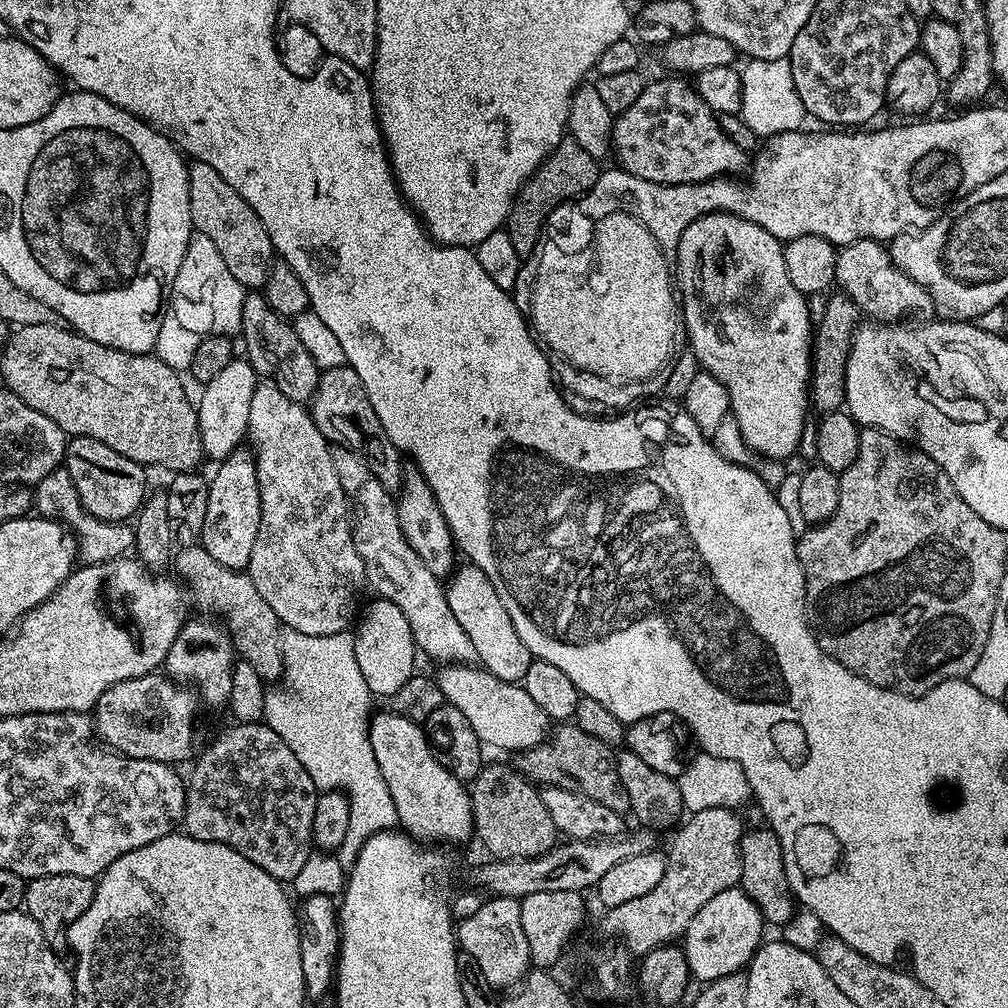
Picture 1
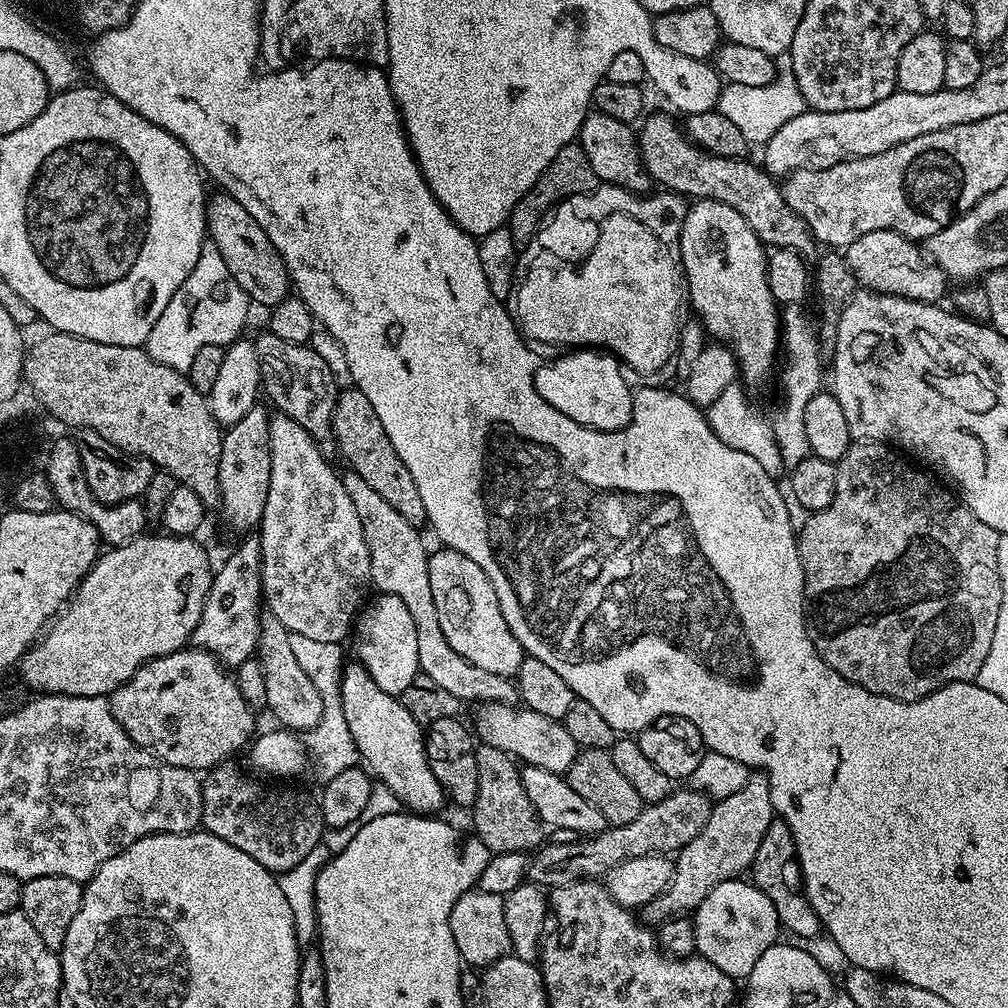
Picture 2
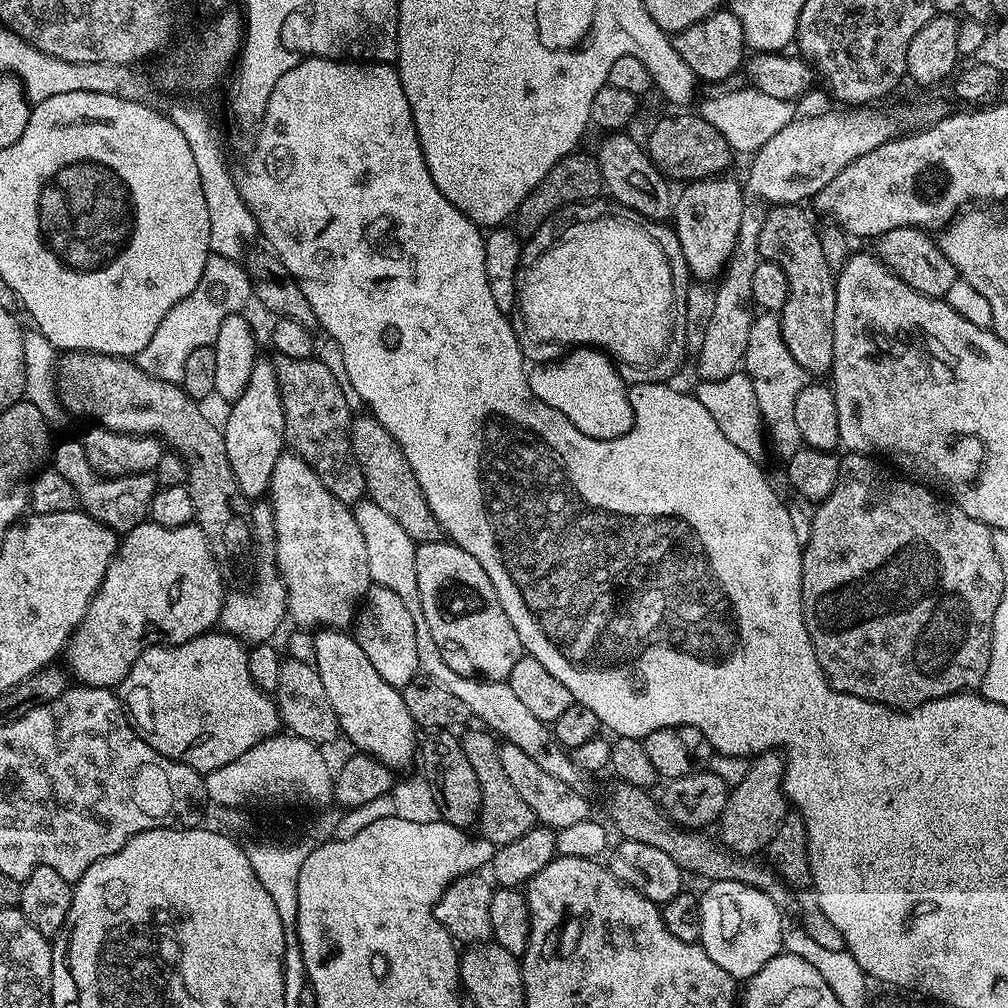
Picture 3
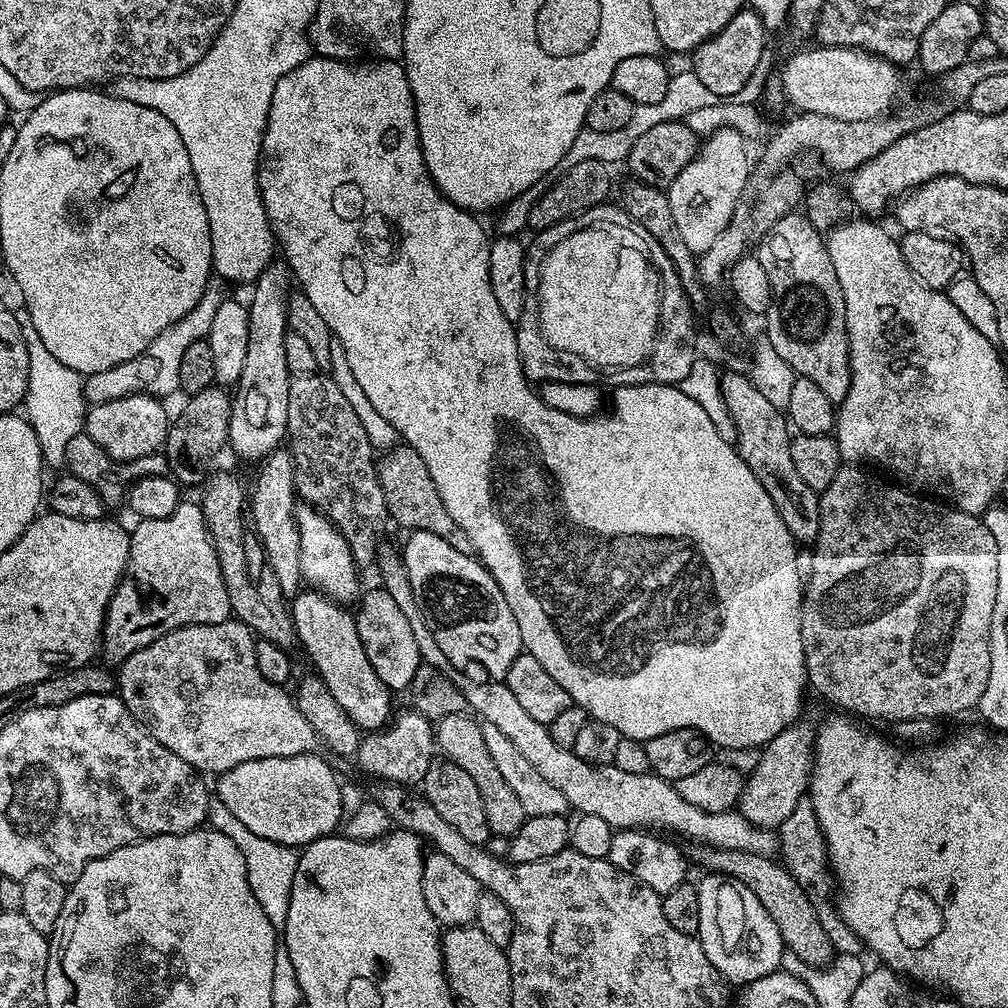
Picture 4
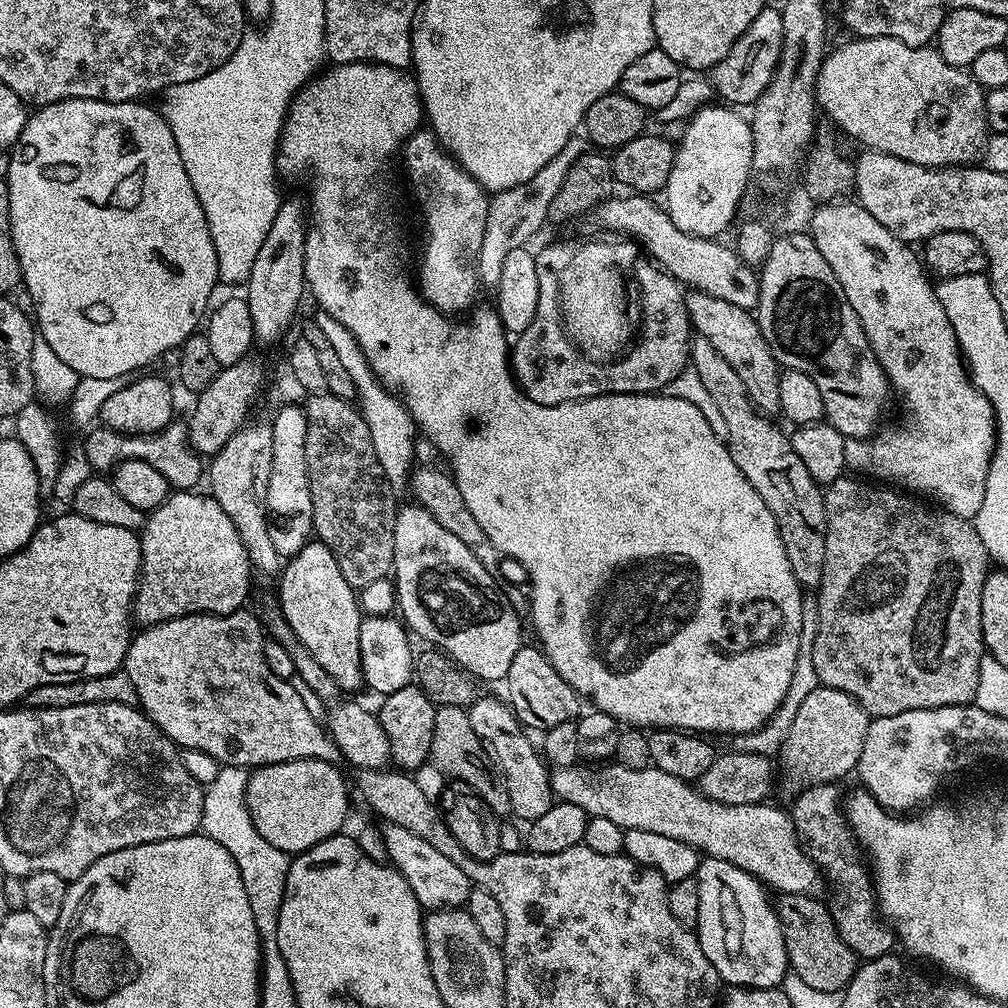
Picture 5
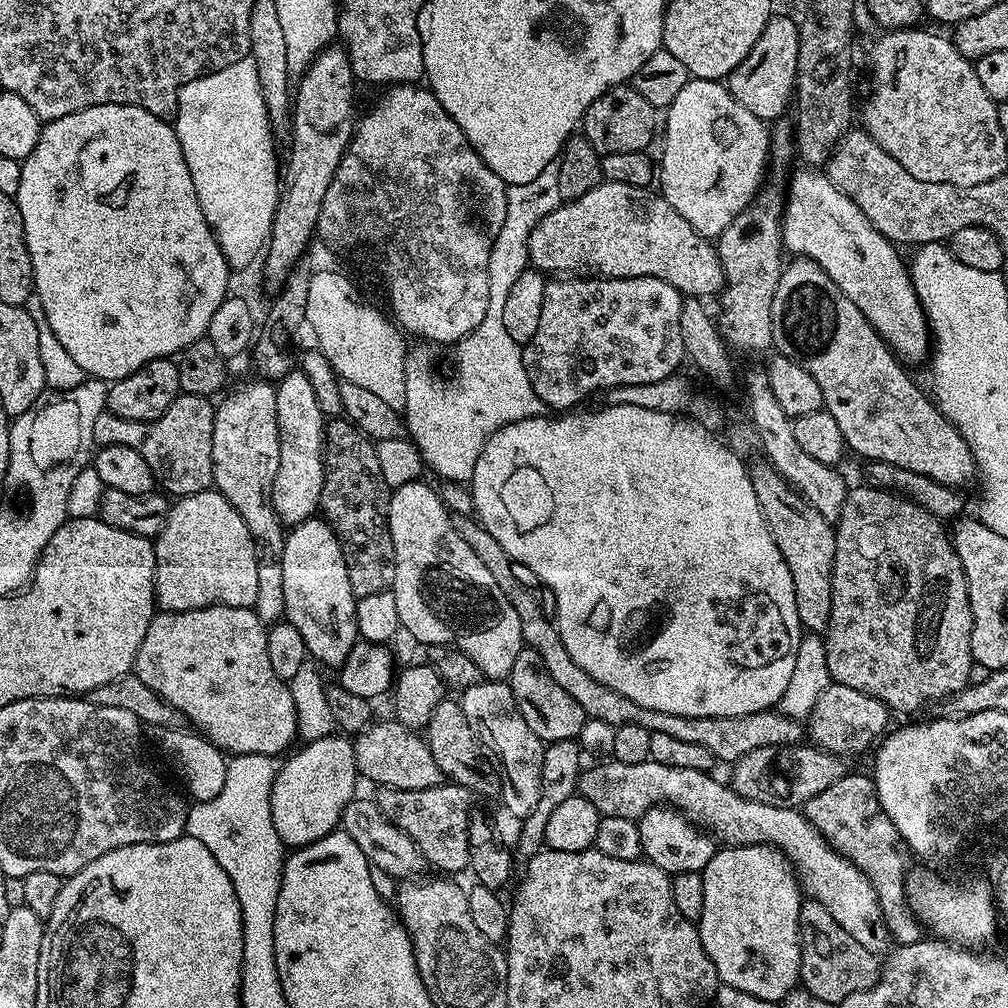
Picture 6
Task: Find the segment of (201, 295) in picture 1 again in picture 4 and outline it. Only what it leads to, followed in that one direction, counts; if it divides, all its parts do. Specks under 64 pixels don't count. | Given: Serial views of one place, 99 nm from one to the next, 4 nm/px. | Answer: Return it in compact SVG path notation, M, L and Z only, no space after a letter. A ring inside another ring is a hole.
M209 283L202 298L199 299L199 304L173 326L168 327L162 334L158 334L142 355L136 355L134 359L111 367L110 370L98 371L96 374L85 377L85 399L93 405L138 392L145 392L148 395L161 398L169 398L168 396L173 393L176 394L180 389L179 363L182 362L182 357L186 354L186 349L191 343L207 339L210 325L214 322L214 315L224 299L221 287L223 287L221 283Z

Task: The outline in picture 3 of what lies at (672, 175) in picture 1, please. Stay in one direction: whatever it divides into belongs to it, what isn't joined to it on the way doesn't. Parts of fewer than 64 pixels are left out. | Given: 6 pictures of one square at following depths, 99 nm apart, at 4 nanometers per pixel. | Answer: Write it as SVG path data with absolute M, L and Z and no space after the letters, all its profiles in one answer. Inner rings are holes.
M777 204L767 209L760 231L760 254L772 260L786 274L788 297L780 309L781 334L786 349L803 370L820 378L831 373L836 325L836 276L822 255L817 225L812 225L803 207Z

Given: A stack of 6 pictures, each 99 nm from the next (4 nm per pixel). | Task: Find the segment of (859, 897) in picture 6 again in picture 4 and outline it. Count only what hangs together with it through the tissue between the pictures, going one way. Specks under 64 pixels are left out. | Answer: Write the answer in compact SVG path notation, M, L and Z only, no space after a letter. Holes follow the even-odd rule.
M388 546L381 547L378 553L379 583L390 594L390 598L398 604L398 608L406 614L406 619L413 628L418 650L423 663L434 666L458 686L466 694L469 709L483 723L495 726L514 747L534 765L534 770L551 782L554 787L565 795L569 809L589 816L598 814L598 818L606 818L614 830L622 828L639 828L652 830L665 828L668 832L677 832L688 840L697 840L697 845L722 850L744 850L750 854L775 857L778 852L778 836L775 831L759 828L750 823L739 811L733 810L722 814L710 814L706 810L698 810L698 806L690 806L686 798L682 798L679 787L675 783L663 780L651 771L646 774L626 774L626 770L618 770L615 764L591 764L586 762L579 751L563 748L554 742L547 724L538 722L525 710L518 698L509 690L507 683L487 680L479 684L464 673L453 668L452 663L438 650L438 642L434 642L434 634L426 626L422 618L422 610L418 610L418 602L414 602L414 592L410 590L410 578L406 574L403 555Z

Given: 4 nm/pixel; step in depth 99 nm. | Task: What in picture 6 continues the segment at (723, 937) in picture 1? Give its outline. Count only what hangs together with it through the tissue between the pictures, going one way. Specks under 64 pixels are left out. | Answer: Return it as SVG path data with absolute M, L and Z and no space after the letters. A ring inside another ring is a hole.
M751 844L741 848L724 846L712 855L702 875L704 878L704 889L706 890L706 902L702 902L702 914L698 921L700 941L706 950L706 954L710 954L710 962L714 962L717 977L729 988L737 988L746 994L757 996L763 1000L783 1001L784 997L797 987L800 978L800 906L802 903L802 889L792 865L771 844Z

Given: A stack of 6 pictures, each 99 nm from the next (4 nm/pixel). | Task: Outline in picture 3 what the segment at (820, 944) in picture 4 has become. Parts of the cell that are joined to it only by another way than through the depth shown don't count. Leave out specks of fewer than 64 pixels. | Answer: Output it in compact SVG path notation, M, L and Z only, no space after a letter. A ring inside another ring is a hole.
M619 782L613 783L608 792L608 816L612 819L611 827L621 833L625 840L646 842L646 846L655 846L665 854L670 854L674 862L678 862L681 872L701 876L704 882L725 880L726 882L742 882L751 888L762 890L782 910L788 910L792 904L793 889L789 888L767 863L759 864L759 859L738 856L723 844L712 840L703 831L694 828L683 828L680 824L673 824L664 815L661 805L652 797L651 791L630 786Z

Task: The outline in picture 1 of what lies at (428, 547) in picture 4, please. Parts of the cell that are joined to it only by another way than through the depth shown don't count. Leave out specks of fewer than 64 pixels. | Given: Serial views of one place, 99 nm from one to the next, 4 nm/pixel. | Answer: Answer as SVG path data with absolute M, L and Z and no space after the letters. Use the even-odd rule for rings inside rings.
M464 562L459 568L460 565L447 577L444 594L451 613L458 618L458 626L462 626L466 638L474 642L476 660L485 672L494 674L494 678L507 684L523 681L534 657L526 650L526 642L518 638L514 622L510 622L510 614L506 614L506 606L502 606L502 598L498 598L498 590L494 590L494 582L490 582L476 564Z

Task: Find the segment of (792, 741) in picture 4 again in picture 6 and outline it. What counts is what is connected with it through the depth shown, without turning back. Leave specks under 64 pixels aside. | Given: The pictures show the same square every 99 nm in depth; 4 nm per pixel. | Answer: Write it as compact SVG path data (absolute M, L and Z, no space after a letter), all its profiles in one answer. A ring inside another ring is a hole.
M832 682L814 702L813 710L806 719L806 732L809 737L812 735L810 740L815 747L841 758L849 758L868 747L871 749L885 735L889 727L888 716L890 709L878 698L862 690Z

